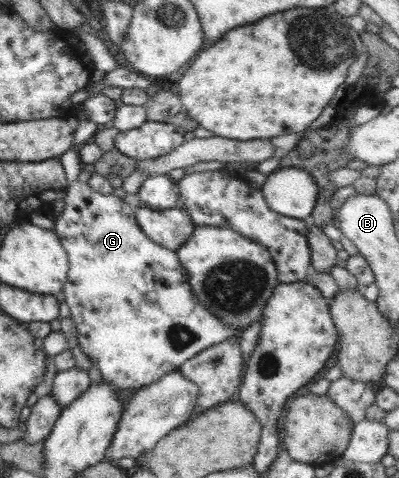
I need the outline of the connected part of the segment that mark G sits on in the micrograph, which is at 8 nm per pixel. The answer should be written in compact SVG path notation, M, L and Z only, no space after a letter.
M71 148L59 156L62 167L64 168L67 178L68 188L65 200L65 209L54 221L54 231L61 240L63 248L66 250L69 268L67 273L67 280L63 283L64 301L70 308L70 317L74 320L75 327L78 330L78 346L91 360L91 365L97 367L102 374L103 382L108 385L114 385L116 389L125 391L127 393L136 391L142 386L150 385L156 382L162 375L178 371L180 366L203 349L208 349L211 345L222 343L229 337L240 337L242 331L237 331L236 328L231 328L225 324L219 317L216 317L211 311L208 311L203 303L200 303L191 292L190 287L186 285L186 273L183 265L177 257L177 253L171 249L166 249L162 245L155 244L137 224L135 216L136 208L130 207L126 204L123 198L115 194L104 195L99 191L94 191L87 183L78 182L78 174L81 173L84 164L82 163L78 150Z

